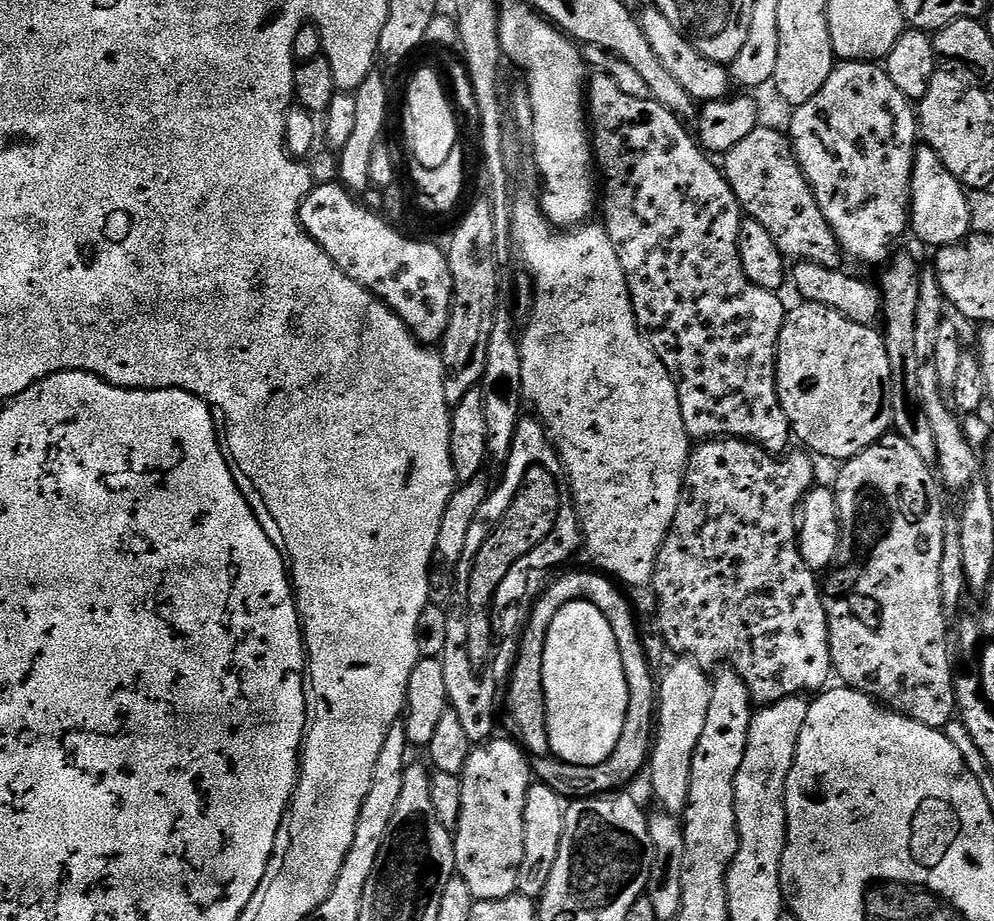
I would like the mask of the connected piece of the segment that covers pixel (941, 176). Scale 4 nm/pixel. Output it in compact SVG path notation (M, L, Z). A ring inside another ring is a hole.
M917 147L914 158L914 170L912 171L912 203L910 205L910 228L924 244L929 244L932 250L944 248L947 244L957 244L967 241L972 232L970 222L970 210L968 209L968 192L954 174L944 164L944 159L938 155L935 147Z

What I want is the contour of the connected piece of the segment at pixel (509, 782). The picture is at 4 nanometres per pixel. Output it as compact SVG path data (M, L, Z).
M493 738L473 747L460 776L460 818L454 825L456 870L466 886L470 886L473 901L506 898L517 891L518 870L522 866L522 854L526 846L526 794L534 783L527 759L529 757L519 743L511 744L508 740Z

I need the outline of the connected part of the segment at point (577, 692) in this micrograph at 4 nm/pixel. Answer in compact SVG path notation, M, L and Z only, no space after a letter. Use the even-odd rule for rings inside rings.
M575 600L550 622L546 634L546 654L542 658L542 682L544 683L544 701L548 715L548 746L551 755L557 761L599 769L607 765L610 754L624 737L623 722L626 721L628 687L624 673L624 659L612 629L612 623L602 610L591 600Z

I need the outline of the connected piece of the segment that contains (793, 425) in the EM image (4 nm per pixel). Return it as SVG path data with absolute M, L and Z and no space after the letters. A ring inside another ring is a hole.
M800 302L796 309L789 311L784 317L784 325L782 326L782 334L778 342L778 354L776 355L776 389L778 390L778 398L782 410L786 414L791 431L801 440L807 449L813 453L821 452L824 456L829 456L832 460L840 460L839 462L847 462L853 456L864 452L872 444L881 443L889 435L890 429L893 427L891 415L885 414L890 404L890 385L892 382L892 367L890 366L890 358L883 335L875 327L859 324L850 318L846 318L838 310L834 310L825 304L809 304Z

